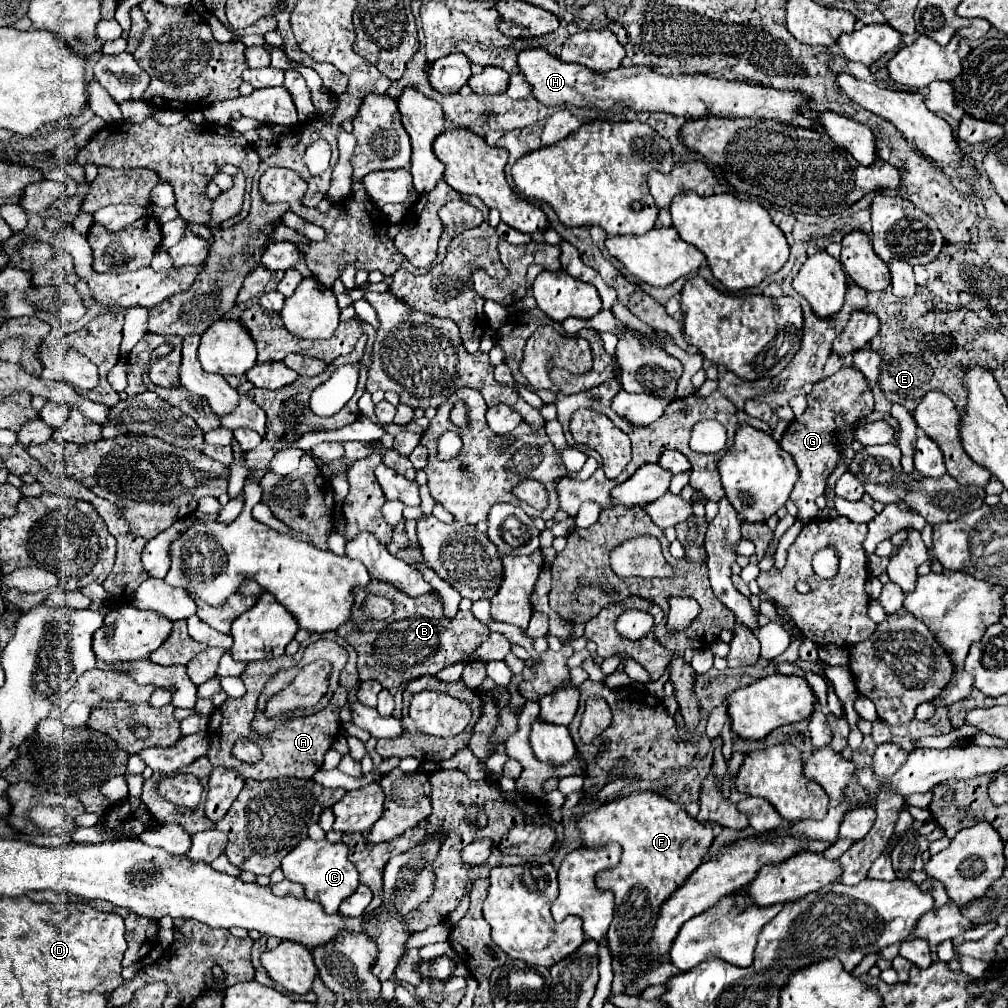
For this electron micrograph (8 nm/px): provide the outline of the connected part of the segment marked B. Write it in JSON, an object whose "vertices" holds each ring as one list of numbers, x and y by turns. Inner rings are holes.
{"vertices":[[371,580,365,586,367,594,379,594,387,592,385,596,395,604,393,614,387,620,371,620,363,618,363,614,357,610,353,616,353,622,343,624,339,628,339,636,345,638,357,652,357,670,359,680,377,680,383,688,395,690,401,682,415,680,425,674,437,674,441,668,461,662,467,656,467,648,477,648,481,642,489,638,489,628,481,624,473,612,457,612,453,620,443,616,441,600,435,596,405,596,395,586,379,580],[359,622,363,622,363,630,357,630]]}

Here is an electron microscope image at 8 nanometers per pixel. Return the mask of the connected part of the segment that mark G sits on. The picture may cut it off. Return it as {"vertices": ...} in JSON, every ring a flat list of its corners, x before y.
{"vertices":[[849,366,843,368,839,372,835,372,833,376,817,382,811,390,811,394,807,396,807,410,803,412,803,416,795,418,787,430,785,436,781,440,781,448,785,452,789,452,797,464,799,470,799,478,793,486,791,492,791,500,797,504,799,508,799,520,801,522,809,522,811,518,817,516,817,506,815,506,815,498,823,494,825,490,825,480,829,478,829,474,835,470,841,450,833,444,835,438,835,414,843,414,845,424,853,424,859,416,867,416,873,412,873,394,871,388,865,380,865,376]]}

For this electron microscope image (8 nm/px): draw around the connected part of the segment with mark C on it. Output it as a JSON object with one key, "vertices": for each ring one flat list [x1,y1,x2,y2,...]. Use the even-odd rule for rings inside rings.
{"vertices":[[311,838,303,840,303,844,299,844,299,848,293,848,285,858,283,858,283,874,287,880,297,882,303,886,305,896,309,900,315,900,323,906,323,910,327,914,335,914,339,910,339,904,349,898,355,888,359,886,359,874,357,868,349,862,347,858,347,846,343,842,331,844,327,840,315,842]]}

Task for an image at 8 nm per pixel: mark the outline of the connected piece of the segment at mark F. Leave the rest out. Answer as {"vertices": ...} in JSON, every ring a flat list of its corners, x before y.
{"vertices":[[633,792,625,798,613,800,593,812,587,812,579,820,579,830,585,838,585,846,605,846,609,842,617,842,621,846,621,862,617,868,601,872,597,876,597,888,599,890,609,890,615,896,615,918,611,922,611,928,605,936,605,942,611,950,613,960,619,960,621,966,633,972,631,982,641,978,645,974,645,966,649,964,649,954,647,954,647,944,651,940,651,932,655,928,659,908,661,904,697,870,697,866,703,862,707,856,707,848,711,848,715,834,713,828,703,828,695,818,691,818,685,808,679,804,655,794,655,792]]}

